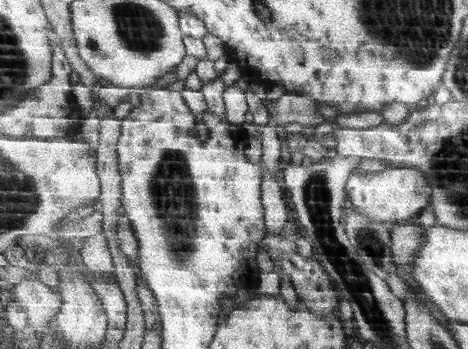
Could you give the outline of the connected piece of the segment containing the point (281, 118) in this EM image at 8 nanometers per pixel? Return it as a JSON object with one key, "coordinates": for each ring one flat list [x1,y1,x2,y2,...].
{"coordinates":[[285,92,277,100,269,101,267,106,271,114,271,119,275,119,280,126,291,124,291,122,297,122,297,124,301,124,303,127,315,127,317,124,321,124,321,122,325,121,323,116,317,112,317,102,310,99,308,96,297,93]]}

